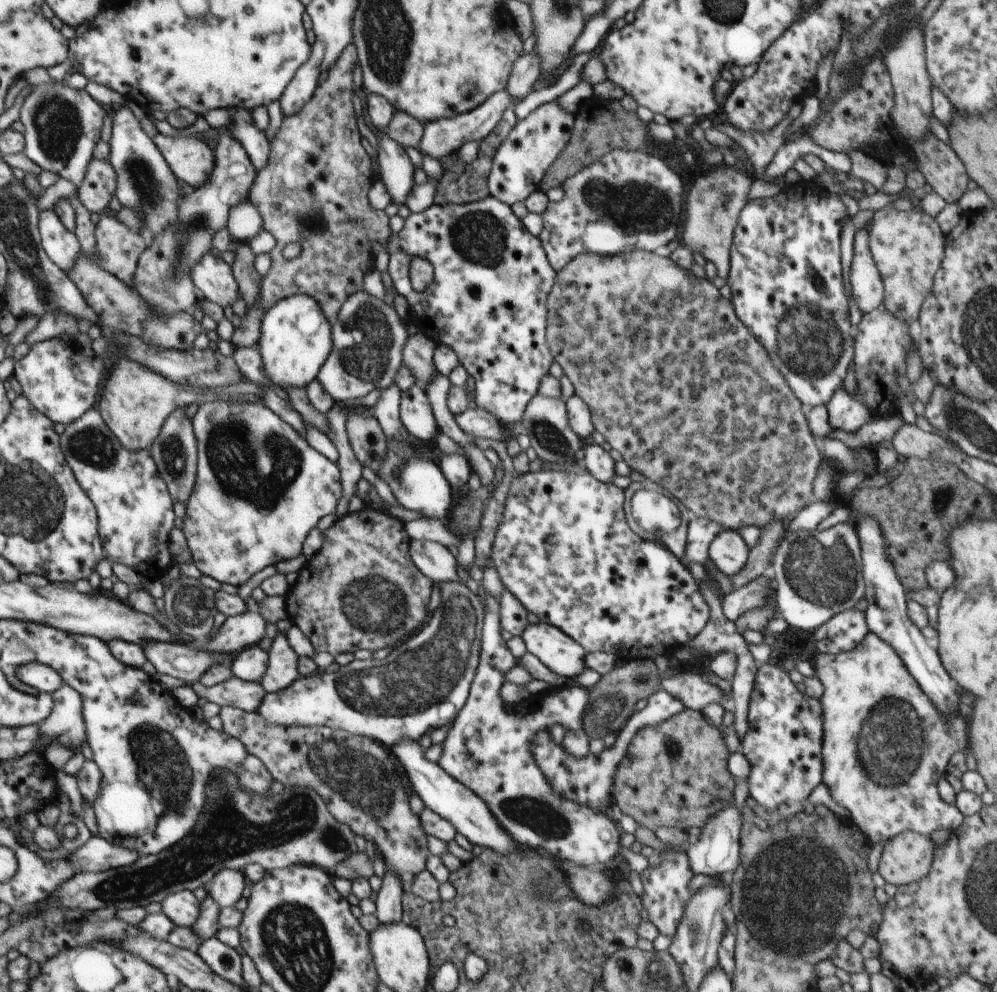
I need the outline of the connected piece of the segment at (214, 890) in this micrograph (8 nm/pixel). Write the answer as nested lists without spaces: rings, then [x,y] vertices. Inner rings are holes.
[[[222,869],[212,880],[211,888],[206,889],[206,894],[210,895],[220,906],[231,907],[242,898],[242,890],[246,888],[247,878],[243,869]]]

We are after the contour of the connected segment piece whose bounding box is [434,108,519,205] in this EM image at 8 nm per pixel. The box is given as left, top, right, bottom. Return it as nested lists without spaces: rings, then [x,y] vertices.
[[[507,108],[499,123],[494,127],[494,130],[484,140],[479,142],[476,160],[473,160],[470,164],[465,164],[464,170],[461,173],[453,173],[452,171],[444,172],[443,177],[436,186],[434,197],[436,205],[445,205],[448,203],[465,205],[484,200],[490,196],[489,174],[493,165],[493,156],[498,147],[508,138],[510,131],[516,126],[518,121],[519,119],[516,117],[513,108]]]

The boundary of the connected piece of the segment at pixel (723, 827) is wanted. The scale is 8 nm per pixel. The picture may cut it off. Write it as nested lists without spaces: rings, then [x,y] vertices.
[[[731,806],[726,807],[709,819],[703,826],[703,832],[697,838],[698,841],[694,843],[691,840],[690,847],[686,848],[689,865],[694,875],[705,875],[706,877],[726,875],[727,877],[731,877],[735,868],[741,863],[739,857],[739,840],[744,820],[746,819],[741,816],[741,811]]]

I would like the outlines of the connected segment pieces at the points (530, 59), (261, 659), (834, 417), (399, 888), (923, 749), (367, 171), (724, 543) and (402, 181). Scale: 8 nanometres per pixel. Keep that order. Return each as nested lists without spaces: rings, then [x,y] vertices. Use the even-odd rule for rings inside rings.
[[[532,51],[526,55],[522,54],[514,63],[506,88],[512,100],[515,101],[514,104],[524,100],[534,89],[534,84],[541,76],[540,61]]]
[[[252,645],[235,654],[230,668],[238,678],[259,682],[266,672],[268,659],[267,652],[257,645]]]
[[[842,388],[836,389],[827,402],[828,421],[833,430],[856,432],[871,418],[869,410]]]
[[[386,869],[384,878],[382,879],[381,889],[375,900],[376,912],[380,924],[391,925],[400,923],[403,915],[404,890],[400,879],[392,871]]]
[[[868,633],[860,644],[857,644],[849,651],[842,651],[836,654],[828,654],[819,652],[816,658],[815,672],[824,687],[824,695],[819,699],[823,710],[823,783],[829,788],[830,794],[834,802],[849,810],[850,818],[854,824],[871,840],[872,845],[877,842],[885,843],[888,839],[895,837],[904,831],[914,831],[926,836],[930,836],[934,830],[946,828],[946,830],[956,831],[964,822],[964,815],[956,808],[955,804],[944,802],[940,798],[938,783],[942,777],[945,777],[946,766],[952,758],[952,754],[963,750],[964,753],[968,751],[969,744],[969,724],[966,723],[966,718],[960,715],[959,710],[953,717],[943,717],[941,712],[934,706],[934,703],[921,691],[916,679],[910,674],[908,667],[905,666],[901,656],[888,644],[882,640],[877,634]]]
[[[352,42],[341,52],[340,58],[329,68],[328,78],[323,83],[316,87],[314,96],[303,106],[299,113],[295,115],[290,115],[289,117],[283,117],[282,124],[280,125],[280,130],[278,130],[275,139],[270,143],[268,162],[265,167],[258,172],[255,178],[255,182],[250,190],[250,199],[256,205],[256,208],[260,211],[263,218],[263,228],[266,231],[270,231],[274,238],[277,240],[277,245],[271,250],[269,255],[272,259],[272,264],[270,270],[263,276],[263,281],[261,284],[261,302],[255,307],[248,307],[247,314],[239,328],[235,328],[231,343],[234,347],[244,348],[256,347],[258,340],[260,338],[261,332],[261,321],[263,320],[264,313],[274,306],[280,299],[292,296],[292,295],[310,295],[313,296],[317,303],[320,304],[321,310],[324,311],[325,317],[331,322],[332,326],[337,320],[337,314],[339,313],[342,303],[349,298],[350,294],[363,290],[363,278],[366,274],[366,270],[370,268],[370,260],[372,260],[372,244],[379,242],[381,245],[387,247],[388,240],[392,238],[392,232],[390,230],[389,217],[386,215],[385,211],[377,211],[371,207],[369,203],[369,190],[370,186],[374,184],[374,172],[371,169],[371,156],[368,155],[364,146],[362,146],[360,131],[358,131],[358,125],[356,125],[356,116],[354,113],[354,104],[352,103],[352,93],[354,91],[352,82],[352,72],[354,72],[354,67],[359,60],[359,54],[357,52],[356,45]],[[344,154],[344,166],[342,164],[336,164],[340,166],[340,170],[331,170],[327,164],[328,158],[340,158]],[[287,244],[300,244],[301,252],[299,256],[291,260],[284,259],[282,255],[282,249]]]
[[[726,529],[713,539],[709,557],[724,574],[733,577],[744,568],[749,559],[749,549],[741,533]]]
[[[378,129],[382,138],[378,140],[377,152],[379,176],[394,203],[401,206],[407,201],[414,186],[414,169],[410,157],[402,145],[394,142],[384,129]]]

